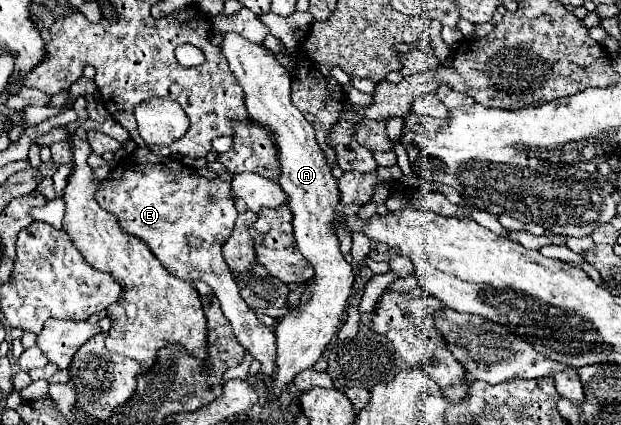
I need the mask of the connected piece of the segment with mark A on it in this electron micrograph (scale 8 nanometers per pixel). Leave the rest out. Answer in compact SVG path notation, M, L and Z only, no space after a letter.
M225 33L221 51L243 87L251 119L271 133L271 139L277 147L277 159L281 163L279 185L283 191L287 191L289 209L293 213L293 237L297 241L297 249L315 267L315 277L307 281L297 311L287 313L275 327L277 371L271 379L271 391L275 397L279 397L283 389L293 383L297 373L311 369L325 353L327 343L339 329L341 313L345 311L353 289L353 271L351 265L343 259L339 239L335 235L335 207L339 203L339 187L337 179L331 175L325 153L315 139L313 125L291 103L291 75L277 63L275 55L237 33Z

